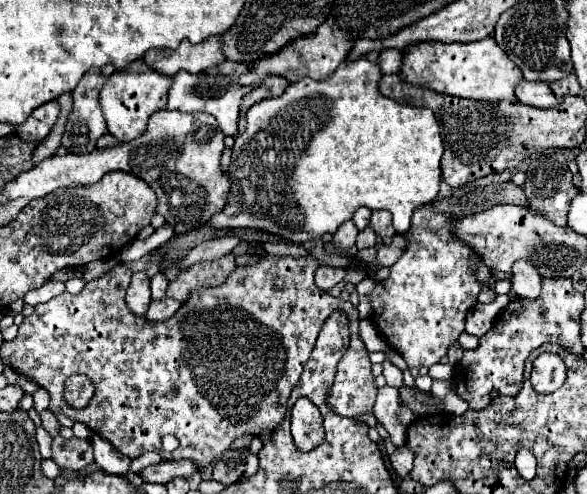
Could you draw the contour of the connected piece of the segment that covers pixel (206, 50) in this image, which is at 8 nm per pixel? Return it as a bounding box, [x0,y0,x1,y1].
[141,37,225,75]

